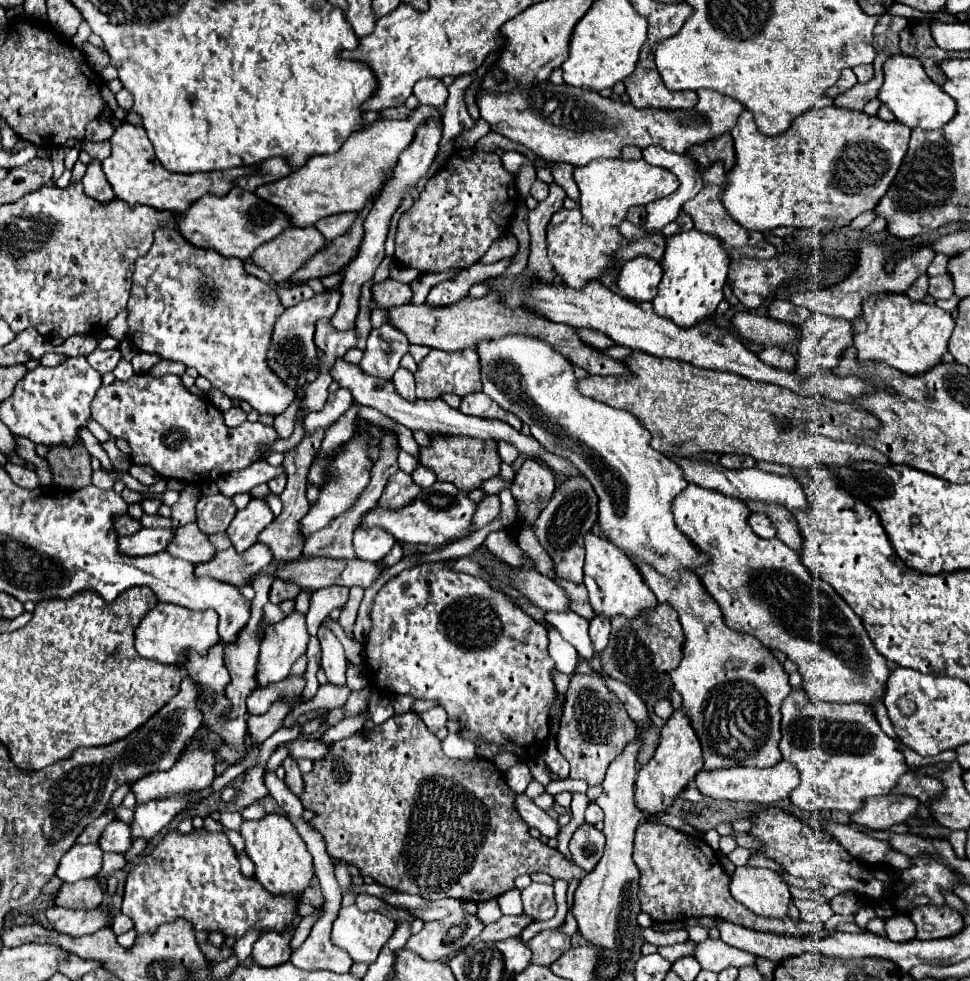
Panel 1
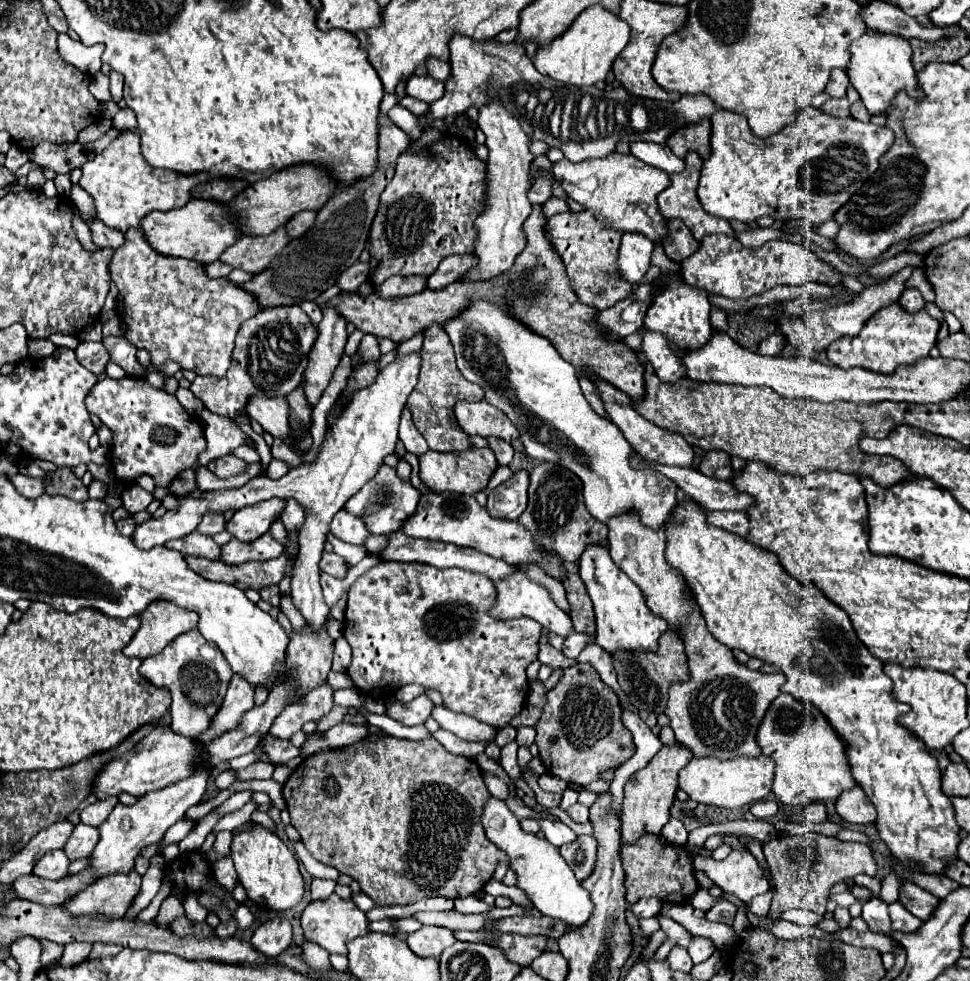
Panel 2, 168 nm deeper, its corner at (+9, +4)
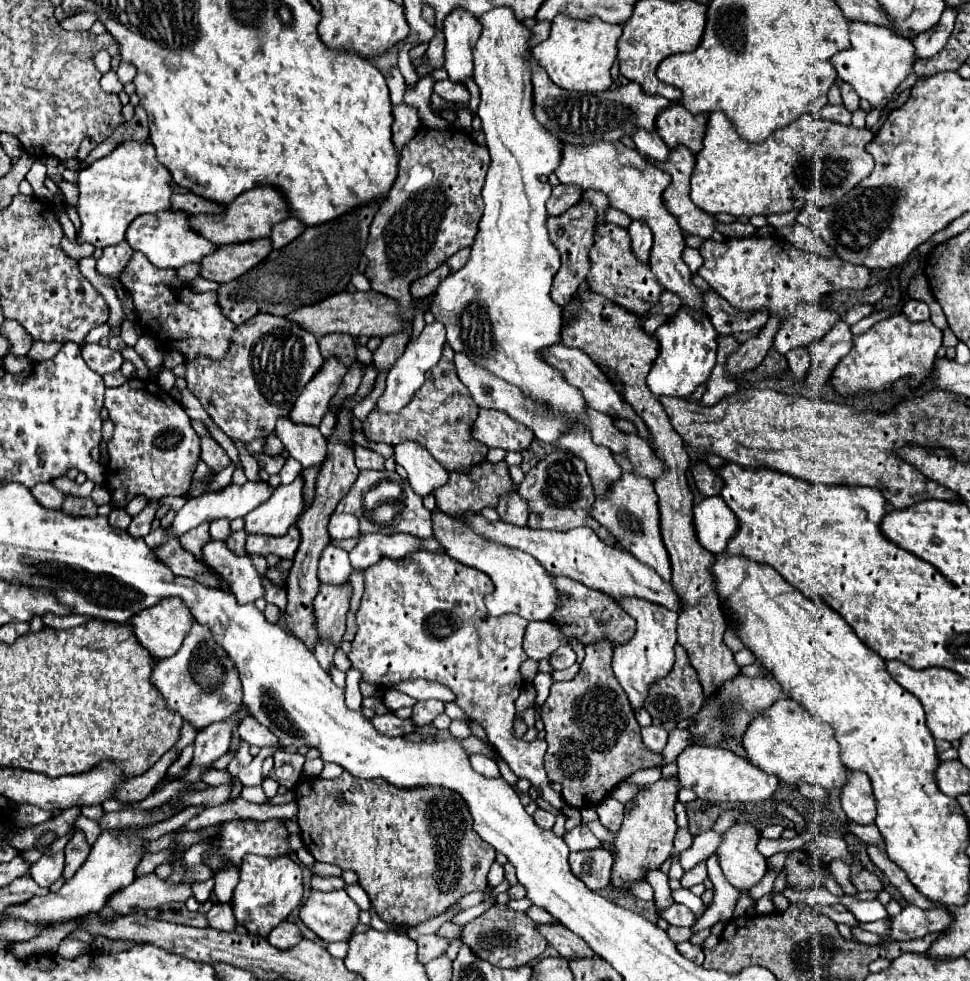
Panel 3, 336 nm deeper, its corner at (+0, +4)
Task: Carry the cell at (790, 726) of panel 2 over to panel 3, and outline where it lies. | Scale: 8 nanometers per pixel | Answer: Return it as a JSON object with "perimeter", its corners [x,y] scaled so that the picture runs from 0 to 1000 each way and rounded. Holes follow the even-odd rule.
{"perimeter":[[[804,713],[796,721],[777,727],[767,745],[767,764],[779,782],[816,800],[831,796],[847,804],[868,804],[872,796],[872,784],[866,776],[866,764],[858,741],[816,713]]]}

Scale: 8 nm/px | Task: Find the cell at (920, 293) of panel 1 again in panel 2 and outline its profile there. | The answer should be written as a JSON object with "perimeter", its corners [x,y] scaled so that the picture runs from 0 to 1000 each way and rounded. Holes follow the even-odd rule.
{"perimeter":[[[935,293],[933,297],[931,297],[931,301],[927,303],[927,311],[933,315],[933,317],[947,317],[952,311],[954,311],[954,307],[952,307],[952,303],[949,303],[949,299],[947,299],[947,295],[943,295],[943,293]]]}

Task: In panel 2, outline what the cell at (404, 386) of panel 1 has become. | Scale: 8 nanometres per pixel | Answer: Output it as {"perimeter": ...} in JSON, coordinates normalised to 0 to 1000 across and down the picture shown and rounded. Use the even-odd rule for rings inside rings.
{"perimeter":[[[420,415],[415,417],[415,423],[413,423],[411,448],[418,452],[420,460],[424,460],[424,462],[428,462],[428,464],[434,464],[434,462],[440,462],[440,460],[442,460],[440,450],[438,450],[438,448],[434,445],[434,441],[428,437],[428,431],[426,431],[424,421],[422,421]]]}

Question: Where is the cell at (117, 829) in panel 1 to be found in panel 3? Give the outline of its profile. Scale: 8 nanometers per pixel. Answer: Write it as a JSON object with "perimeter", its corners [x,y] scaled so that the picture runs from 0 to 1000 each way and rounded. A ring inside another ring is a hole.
{"perimeter":[[[78,849],[78,851],[70,857],[70,861],[66,863],[68,880],[66,880],[64,894],[66,894],[66,896],[72,896],[72,894],[82,886],[82,882],[89,878],[91,870],[93,870],[93,863],[91,863],[91,859],[89,859],[87,849]]]}

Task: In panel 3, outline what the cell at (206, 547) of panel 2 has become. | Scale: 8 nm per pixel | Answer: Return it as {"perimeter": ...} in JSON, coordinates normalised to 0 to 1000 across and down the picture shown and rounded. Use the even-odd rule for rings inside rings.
{"perimeter":[[[216,551],[210,556],[210,570],[219,580],[223,580],[225,586],[229,586],[233,596],[237,596],[235,600],[241,604],[247,617],[262,615],[264,611],[272,609],[270,588],[262,580],[258,568],[237,564],[231,551]]]}

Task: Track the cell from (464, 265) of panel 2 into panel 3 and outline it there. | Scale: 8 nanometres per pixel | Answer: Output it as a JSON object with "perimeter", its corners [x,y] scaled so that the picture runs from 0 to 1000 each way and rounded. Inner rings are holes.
{"perimeter":[[[480,252],[480,254],[474,254],[470,260],[466,260],[460,268],[464,270],[464,274],[466,274],[466,276],[472,276],[472,274],[476,274],[476,272],[480,270],[482,262],[485,262],[485,254]]]}

